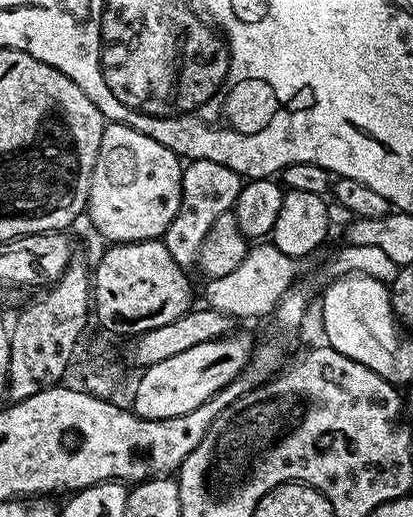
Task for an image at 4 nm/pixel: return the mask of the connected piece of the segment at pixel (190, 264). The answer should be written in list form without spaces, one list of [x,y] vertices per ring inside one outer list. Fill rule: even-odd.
[[[214,159],[189,160],[184,165],[182,203],[178,203],[178,215],[170,219],[170,227],[166,227],[162,238],[166,251],[174,255],[174,263],[178,263],[178,267],[185,271],[197,268],[202,243],[206,243],[210,227],[214,227],[218,215],[233,212],[241,184],[242,178],[239,173],[222,163],[214,163]]]

